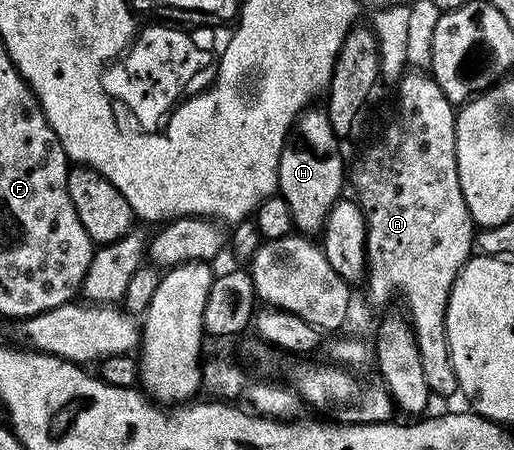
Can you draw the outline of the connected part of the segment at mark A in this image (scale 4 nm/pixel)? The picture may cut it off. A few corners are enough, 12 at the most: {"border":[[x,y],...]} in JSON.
{"border":[[429,73],[349,167],[364,287],[431,395],[459,393],[452,284],[476,246],[456,106]]}

